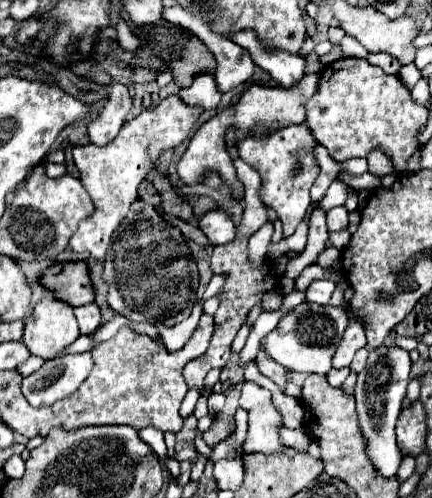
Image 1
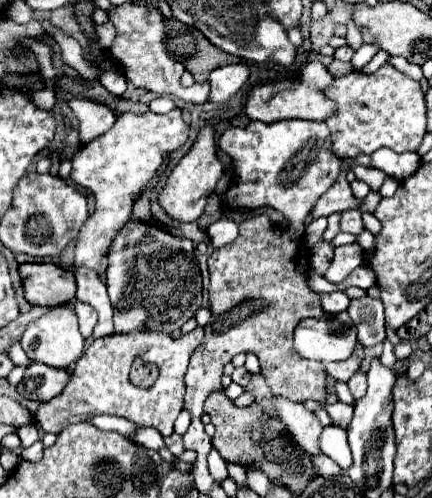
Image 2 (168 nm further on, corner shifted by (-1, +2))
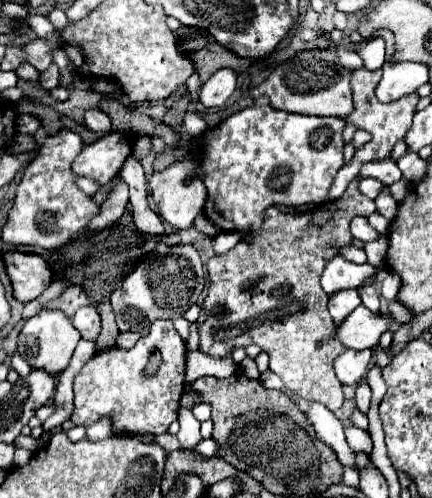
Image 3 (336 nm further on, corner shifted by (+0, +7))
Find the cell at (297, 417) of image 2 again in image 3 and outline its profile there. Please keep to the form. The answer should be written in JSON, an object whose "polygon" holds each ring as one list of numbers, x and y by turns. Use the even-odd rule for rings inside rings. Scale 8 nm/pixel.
{"polygon":[[308,402,308,410,304,414,306,414,308,422,312,424,318,440,336,452,338,462,344,466,356,466,354,452,350,450,350,446,346,444,346,438,344,438,342,422,326,406,322,406,318,402]]}

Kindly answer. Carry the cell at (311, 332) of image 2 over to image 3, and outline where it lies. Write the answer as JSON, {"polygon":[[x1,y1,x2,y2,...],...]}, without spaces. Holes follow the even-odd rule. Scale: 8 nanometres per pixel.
{"polygon":[[358,306,346,316,346,320,336,326,334,338,342,342,344,348,364,350,374,348,380,336,390,328,390,318,382,314,372,314,366,306]]}

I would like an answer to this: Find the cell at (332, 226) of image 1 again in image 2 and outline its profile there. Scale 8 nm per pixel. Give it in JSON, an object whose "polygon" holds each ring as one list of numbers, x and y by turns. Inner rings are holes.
{"polygon":[[349,209,341,215,341,231,351,233,351,235,359,235,365,229,363,219,361,219,361,211,357,209]]}

